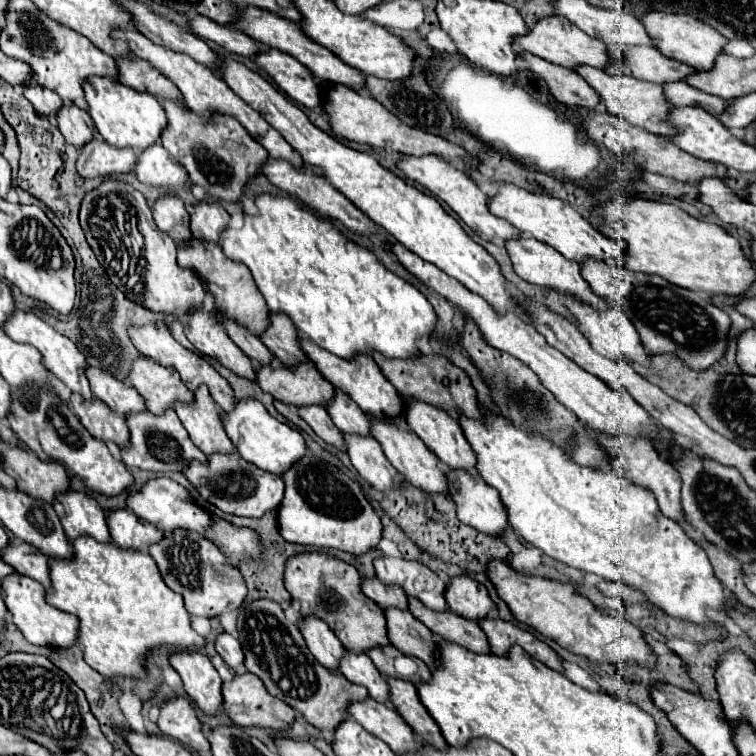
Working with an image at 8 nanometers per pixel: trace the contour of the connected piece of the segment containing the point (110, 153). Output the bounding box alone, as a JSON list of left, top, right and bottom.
[76,138,138,178]

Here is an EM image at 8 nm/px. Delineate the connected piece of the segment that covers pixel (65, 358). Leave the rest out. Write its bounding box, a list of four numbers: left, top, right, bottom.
[4,312,94,400]

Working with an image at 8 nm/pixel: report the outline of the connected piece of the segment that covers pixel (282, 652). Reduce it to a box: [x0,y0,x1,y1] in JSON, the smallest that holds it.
[238,600,368,736]

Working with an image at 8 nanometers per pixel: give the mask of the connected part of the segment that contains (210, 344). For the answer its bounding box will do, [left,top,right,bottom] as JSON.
[186,308,256,382]

